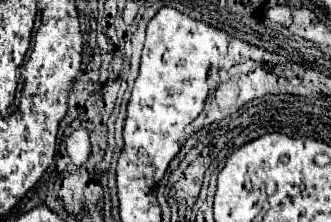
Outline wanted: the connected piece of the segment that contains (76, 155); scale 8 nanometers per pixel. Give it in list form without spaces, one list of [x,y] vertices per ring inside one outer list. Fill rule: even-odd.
[[[76,129],[76,131],[68,137],[66,147],[68,147],[70,159],[72,159],[78,167],[80,167],[82,163],[86,163],[88,153],[90,153],[90,141],[88,141],[86,129]]]

